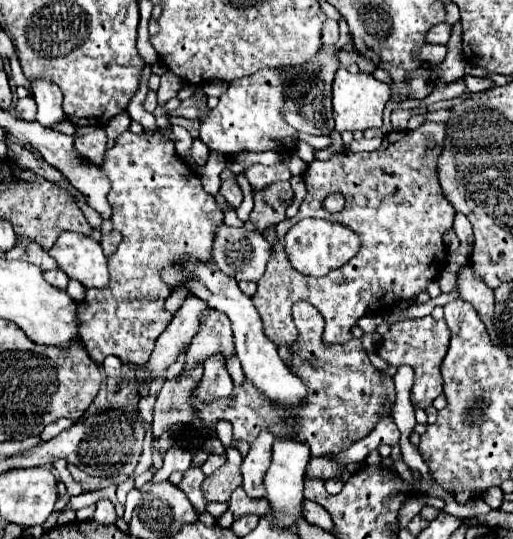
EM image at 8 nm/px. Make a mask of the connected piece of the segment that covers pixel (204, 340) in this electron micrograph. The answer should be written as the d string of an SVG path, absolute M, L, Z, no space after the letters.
M212 310L202 316L202 326L200 332L192 338L192 344L186 352L186 362L184 362L184 372L204 366L204 362L220 354L224 362L234 354L234 332L230 328L230 320L226 320L226 314Z

